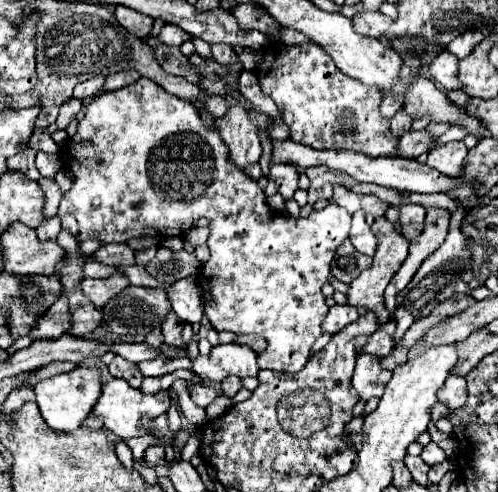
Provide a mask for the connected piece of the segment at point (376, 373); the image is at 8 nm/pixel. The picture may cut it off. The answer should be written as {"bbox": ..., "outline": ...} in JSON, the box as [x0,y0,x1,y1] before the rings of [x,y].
{"bbox":[352,352,390,402],"outline":[[[358,352],[356,356],[356,370],[352,376],[352,386],[360,394],[360,398],[366,402],[370,398],[380,398],[384,392],[384,386],[390,380],[390,370],[382,368],[382,358],[372,356],[368,352]]]}

